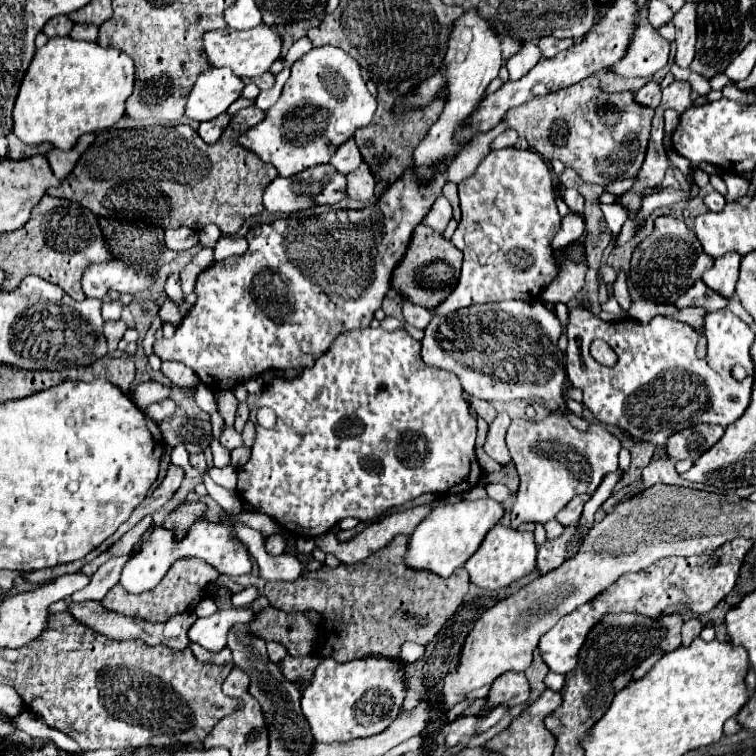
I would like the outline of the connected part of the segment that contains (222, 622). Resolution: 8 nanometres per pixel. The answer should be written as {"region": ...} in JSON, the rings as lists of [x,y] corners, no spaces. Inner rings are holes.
{"region":[[[222,609],[212,613],[210,617],[198,617],[190,627],[190,641],[200,643],[210,651],[220,651],[226,647],[226,633],[234,623],[252,621],[254,613],[250,609]]]}

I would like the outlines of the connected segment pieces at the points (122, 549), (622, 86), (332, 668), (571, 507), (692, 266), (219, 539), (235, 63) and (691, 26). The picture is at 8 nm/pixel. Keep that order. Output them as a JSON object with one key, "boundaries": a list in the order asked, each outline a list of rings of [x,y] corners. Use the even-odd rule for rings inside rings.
{"boundaries":[[[[142,519],[136,527],[132,527],[126,535],[122,535],[108,551],[104,551],[102,555],[98,555],[94,561],[90,561],[86,567],[82,567],[82,571],[84,573],[96,573],[96,569],[102,565],[102,563],[106,563],[108,559],[112,559],[112,557],[122,557],[122,555],[128,555],[134,547],[136,547],[136,543],[140,541],[140,537],[142,537],[142,533],[150,527],[152,523],[150,521],[146,521],[146,519]]],[[[600,73],[600,91],[604,93],[620,93],[620,91],[638,91],[644,87],[646,79],[618,79],[610,73]]],[[[322,657],[310,687],[302,693],[302,713],[306,715],[316,741],[336,743],[384,731],[402,709],[402,701],[404,685],[400,665],[386,659],[354,659],[348,663],[336,663],[330,657]]],[[[578,495],[578,497],[574,497],[574,499],[556,515],[556,521],[560,521],[565,527],[576,523],[576,521],[580,519],[582,507],[584,507],[584,503],[586,503],[588,499],[590,499],[588,495]]],[[[666,215],[656,219],[654,233],[634,249],[630,277],[644,299],[654,303],[674,303],[676,297],[684,295],[702,277],[702,273],[712,267],[712,263],[714,259],[702,251],[702,245],[686,223],[678,217]],[[686,275],[690,275],[690,279],[686,279]]],[[[202,515],[202,517],[198,517],[194,521],[194,525],[180,539],[176,537],[174,531],[170,531],[170,529],[166,529],[162,525],[152,527],[152,533],[140,541],[138,551],[134,551],[130,555],[130,559],[126,561],[126,565],[122,569],[120,583],[130,593],[150,591],[150,589],[154,589],[164,579],[164,575],[168,573],[168,569],[172,567],[174,561],[178,561],[178,559],[190,559],[190,557],[196,557],[196,559],[206,561],[220,575],[240,577],[240,575],[250,575],[252,573],[252,561],[250,561],[248,545],[244,541],[240,541],[232,533],[232,527],[212,523],[206,515]]],[[[258,25],[248,31],[234,31],[228,27],[216,29],[216,31],[208,31],[202,41],[208,63],[212,67],[228,67],[238,77],[258,77],[266,73],[272,67],[272,63],[280,57],[280,49],[282,49],[282,39],[266,25]]],[[[697,2],[686,3],[676,15],[676,57],[674,63],[678,67],[688,67],[694,59],[694,45],[698,37]]]]}

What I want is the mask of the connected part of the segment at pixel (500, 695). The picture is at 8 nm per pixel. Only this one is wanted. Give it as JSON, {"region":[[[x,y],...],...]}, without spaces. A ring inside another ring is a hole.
{"region":[[[508,671],[506,675],[500,675],[492,683],[492,689],[488,693],[490,709],[494,709],[500,703],[506,703],[510,707],[520,705],[520,703],[524,703],[528,699],[528,695],[530,695],[530,683],[528,683],[526,675]]]}

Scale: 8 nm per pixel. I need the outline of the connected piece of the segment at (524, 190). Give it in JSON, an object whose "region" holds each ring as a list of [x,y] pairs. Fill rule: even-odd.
{"region":[[[492,149],[488,157],[482,159],[478,169],[458,185],[458,193],[462,219],[452,235],[452,243],[464,253],[464,263],[458,289],[454,295],[450,295],[450,299],[446,299],[446,303],[442,303],[442,307],[434,311],[434,315],[448,315],[456,309],[476,303],[496,303],[510,299],[532,301],[560,273],[556,251],[552,247],[552,239],[560,229],[560,215],[554,203],[554,187],[548,163],[532,149]]]}

